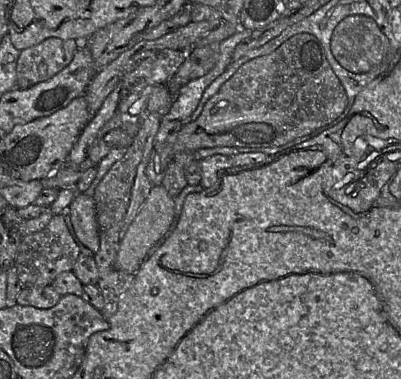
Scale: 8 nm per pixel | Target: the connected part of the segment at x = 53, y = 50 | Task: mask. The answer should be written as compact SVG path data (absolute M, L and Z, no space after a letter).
M48 38L21 51L17 62L17 85L30 88L63 70L73 59L81 40Z

